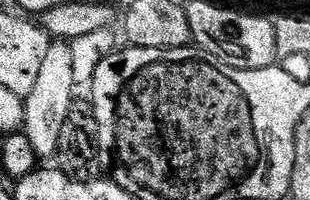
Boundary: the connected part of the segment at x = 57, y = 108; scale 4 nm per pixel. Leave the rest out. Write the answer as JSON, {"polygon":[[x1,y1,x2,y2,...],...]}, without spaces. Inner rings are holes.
{"polygon":[[52,43,43,60,42,71,35,80,34,89,24,101,24,124,22,132,30,139,37,158,55,158,65,126,66,115,69,114,74,102,72,92,77,92,78,86,74,81,73,60,71,59,71,44]]}

